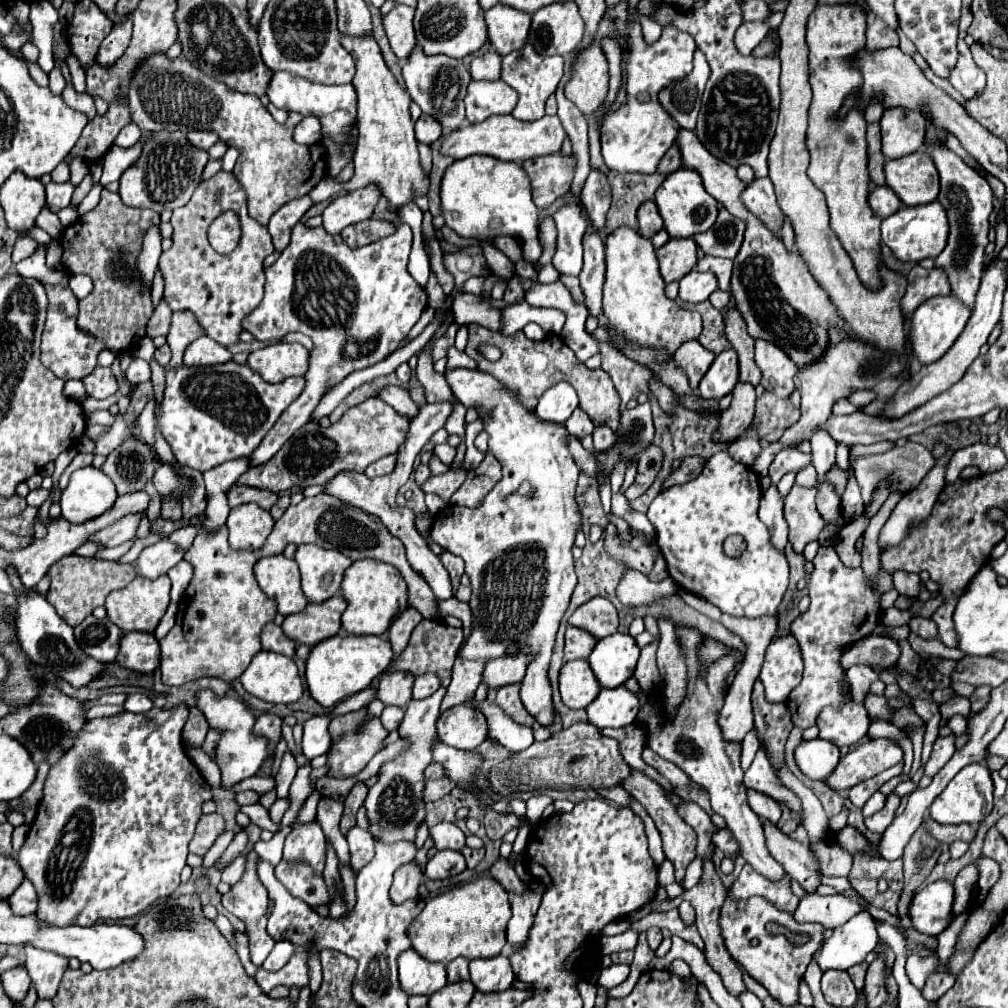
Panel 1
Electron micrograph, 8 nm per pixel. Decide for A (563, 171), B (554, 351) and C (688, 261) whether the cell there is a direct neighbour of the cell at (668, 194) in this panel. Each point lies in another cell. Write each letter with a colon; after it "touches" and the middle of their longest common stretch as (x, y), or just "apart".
A: apart
B: apart
C: touches (681, 237)

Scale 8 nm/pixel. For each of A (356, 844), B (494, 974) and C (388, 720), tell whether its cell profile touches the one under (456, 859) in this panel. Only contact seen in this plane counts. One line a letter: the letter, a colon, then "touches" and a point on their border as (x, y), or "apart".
A: apart
B: apart
C: apart

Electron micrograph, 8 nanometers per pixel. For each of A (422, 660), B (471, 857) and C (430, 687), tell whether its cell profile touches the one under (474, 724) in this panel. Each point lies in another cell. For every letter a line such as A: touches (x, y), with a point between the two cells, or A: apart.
A: apart
B: apart
C: apart

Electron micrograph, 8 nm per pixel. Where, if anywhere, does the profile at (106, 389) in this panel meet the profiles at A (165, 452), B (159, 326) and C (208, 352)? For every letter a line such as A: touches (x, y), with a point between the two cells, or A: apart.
A: apart
B: apart
C: apart

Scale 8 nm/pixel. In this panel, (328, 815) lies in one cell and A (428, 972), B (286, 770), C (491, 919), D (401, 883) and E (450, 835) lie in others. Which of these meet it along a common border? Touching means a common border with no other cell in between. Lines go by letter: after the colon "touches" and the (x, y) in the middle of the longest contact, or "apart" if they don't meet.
A: apart
B: apart
C: apart
D: apart
E: apart

